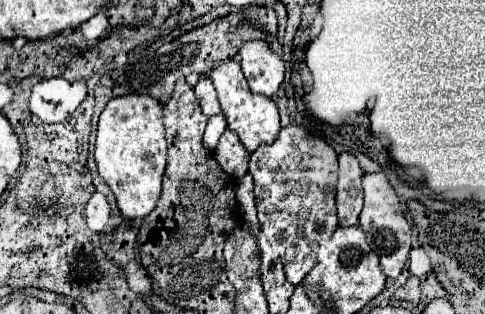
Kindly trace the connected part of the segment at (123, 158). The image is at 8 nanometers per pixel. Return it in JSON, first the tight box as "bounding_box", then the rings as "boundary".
{"bounding_box":[94,95,166,217],"boundary":[[[148,95],[114,97],[100,113],[94,157],[98,173],[112,189],[122,217],[146,217],[156,207],[166,167],[162,105]]]}

